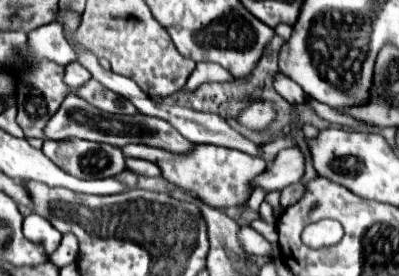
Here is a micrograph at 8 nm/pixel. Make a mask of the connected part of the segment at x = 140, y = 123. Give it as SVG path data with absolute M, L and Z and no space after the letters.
M74 91L68 93L58 109L58 113L50 119L50 123L46 125L46 139L70 139L70 137L78 137L78 139L88 139L88 141L100 141L100 143L110 143L114 147L124 147L128 143L144 143L150 147L160 147L172 153L188 153L194 143L190 143L188 139L184 139L168 121L158 119L158 117L150 117L150 115L116 115L116 113L102 113L100 109L96 109L94 105L90 105L86 99L78 97Z

